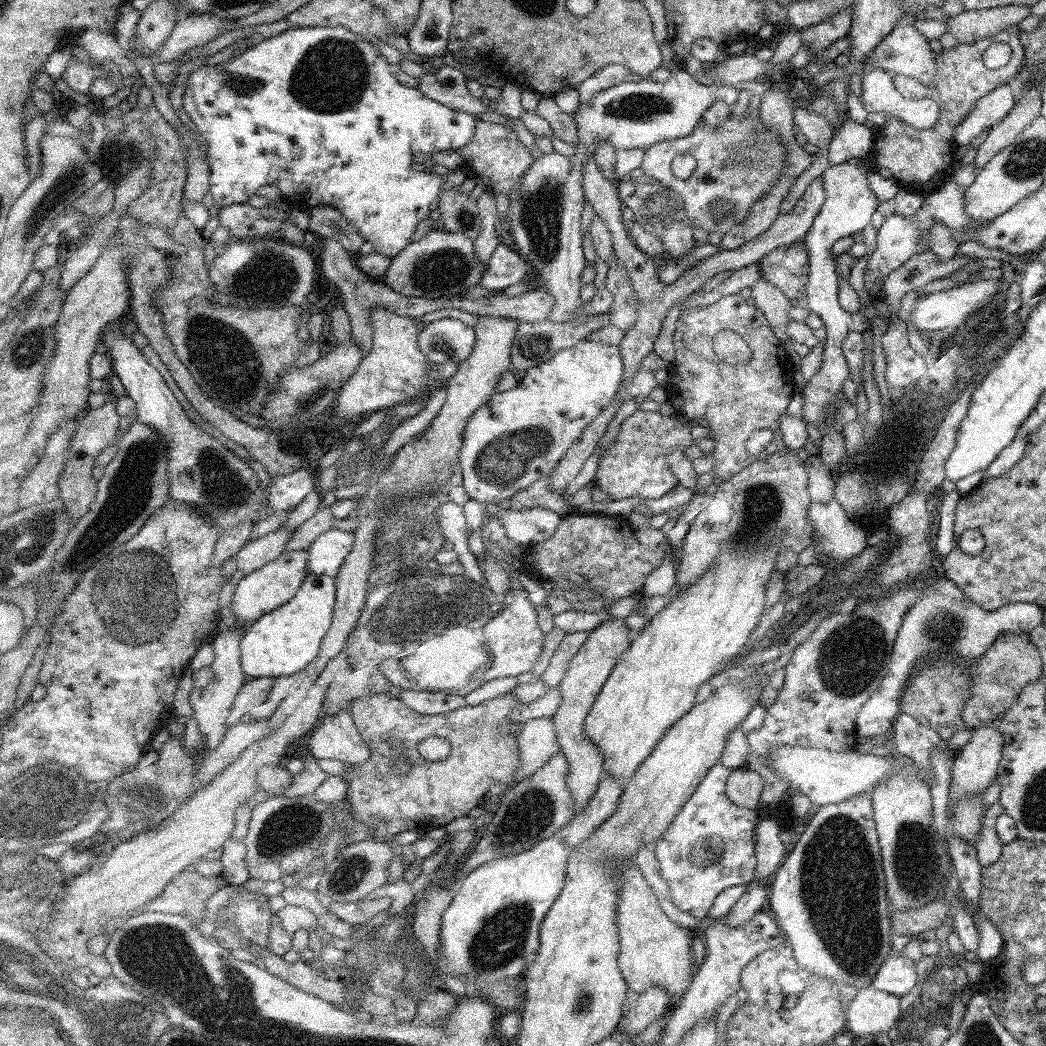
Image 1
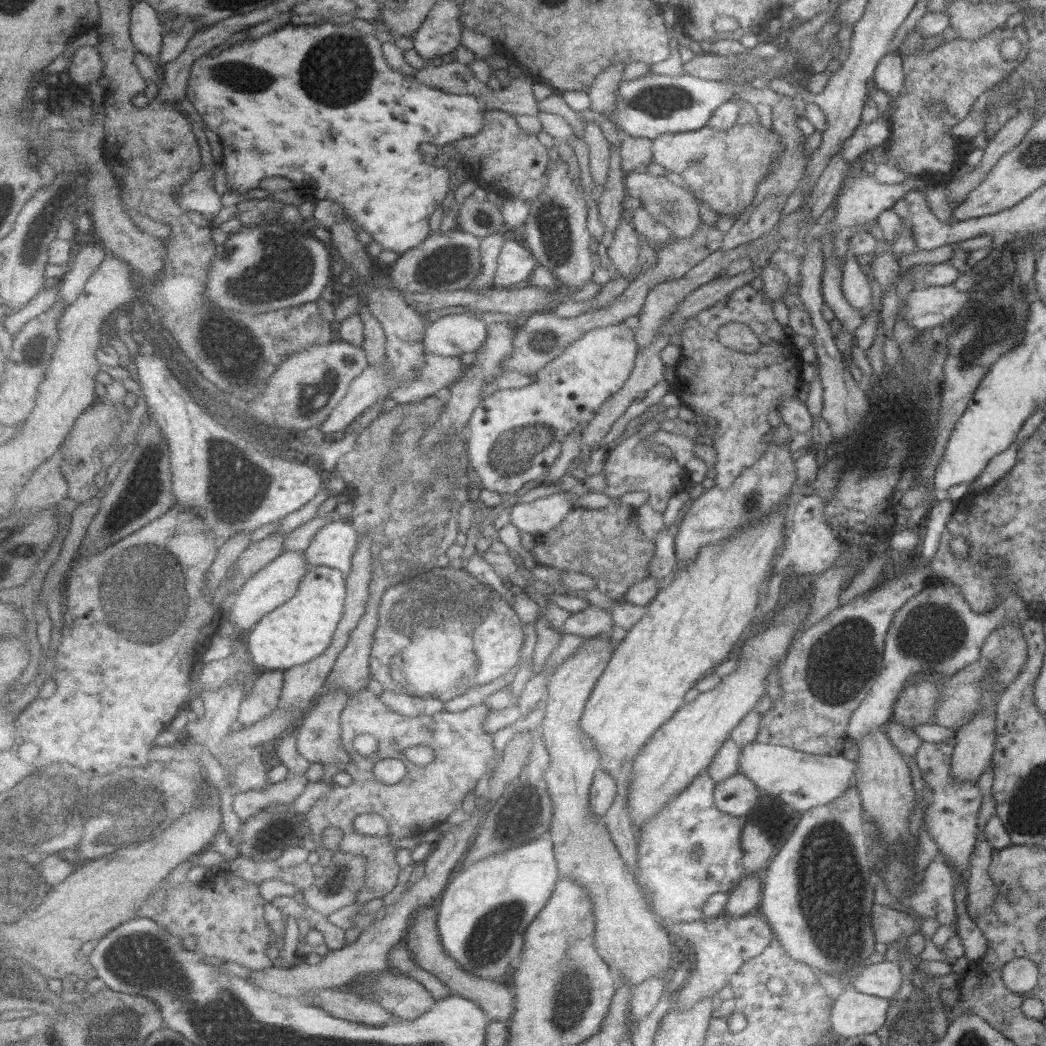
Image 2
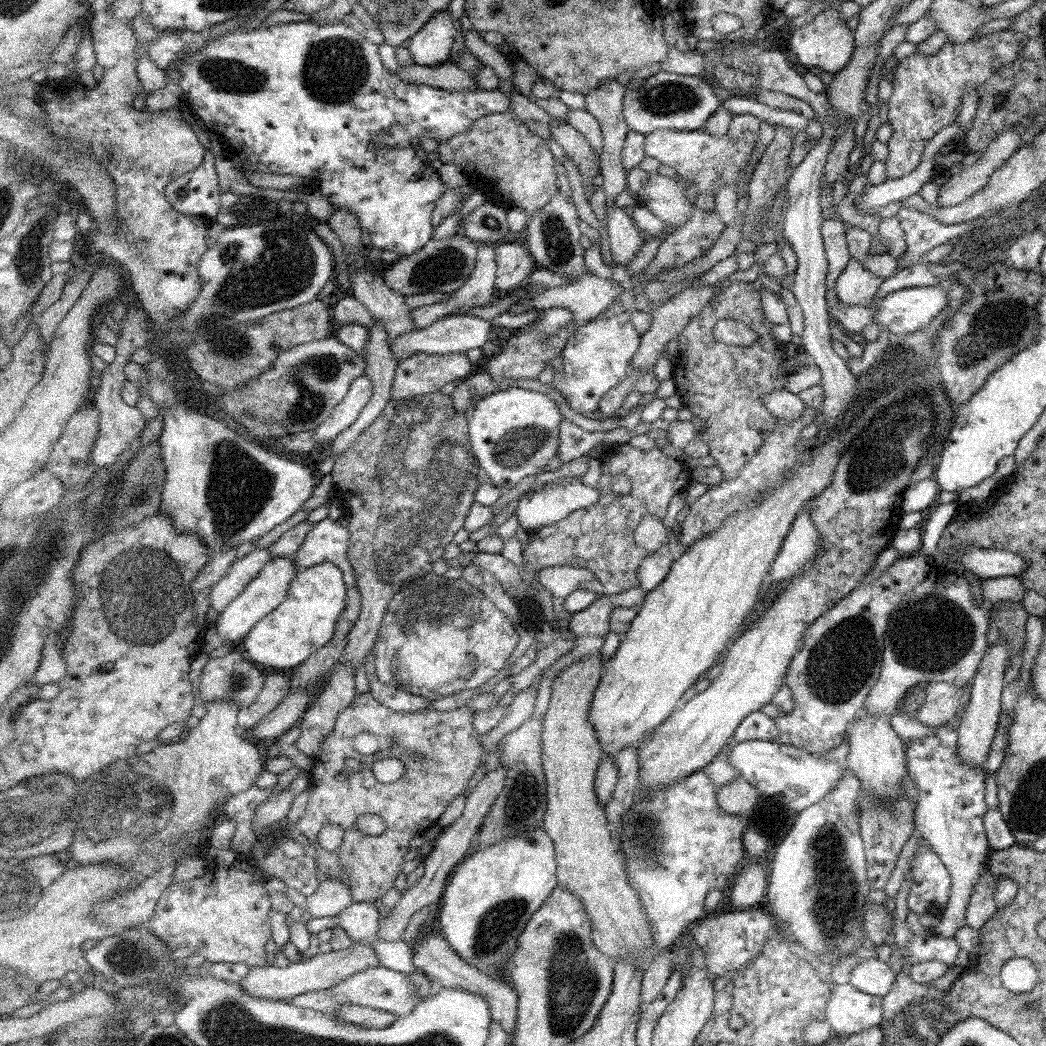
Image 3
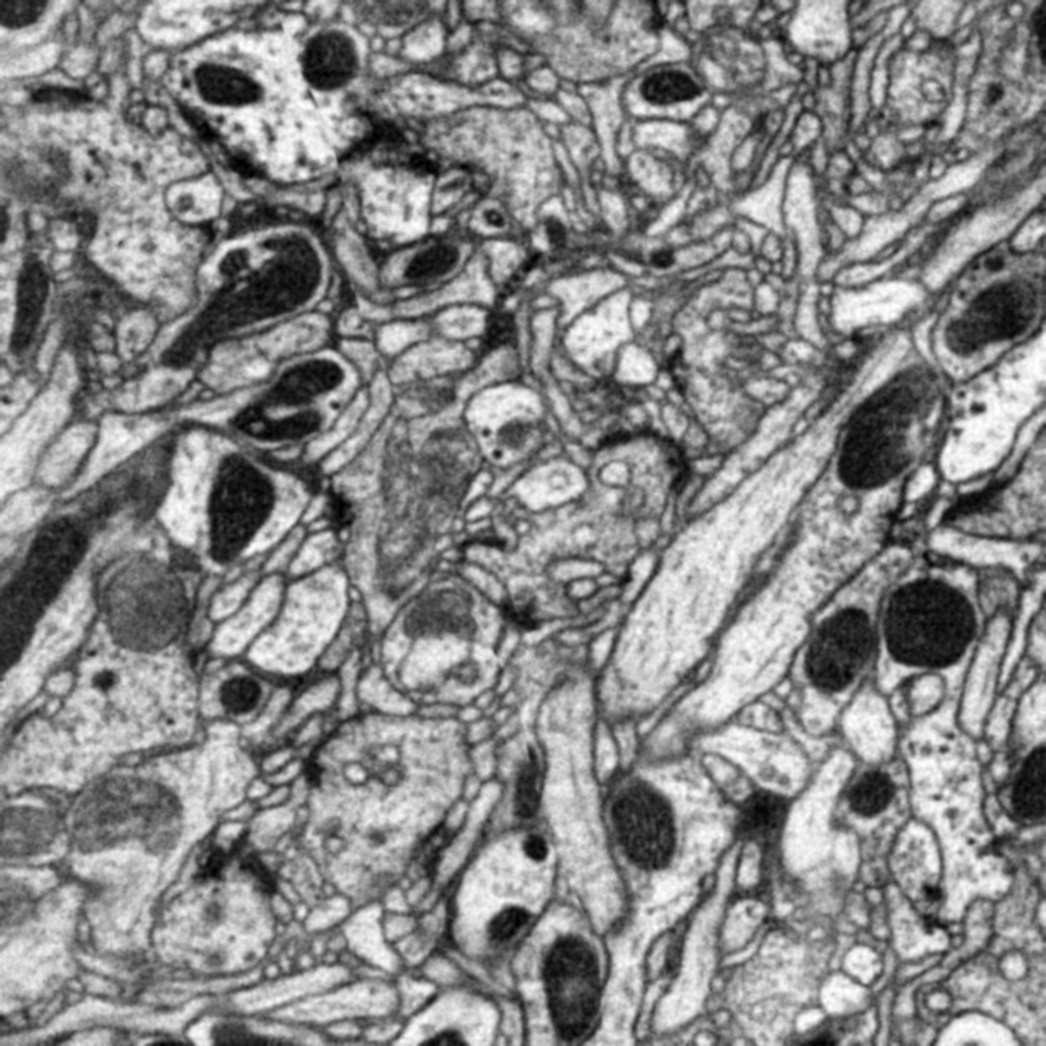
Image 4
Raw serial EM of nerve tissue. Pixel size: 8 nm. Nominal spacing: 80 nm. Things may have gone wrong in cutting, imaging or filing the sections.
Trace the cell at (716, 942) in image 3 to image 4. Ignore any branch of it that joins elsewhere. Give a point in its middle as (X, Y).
(745, 916)

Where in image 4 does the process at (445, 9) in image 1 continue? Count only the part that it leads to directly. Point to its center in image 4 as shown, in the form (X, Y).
(427, 44)

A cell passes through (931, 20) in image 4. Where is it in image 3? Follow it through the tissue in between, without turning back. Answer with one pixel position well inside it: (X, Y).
(960, 21)

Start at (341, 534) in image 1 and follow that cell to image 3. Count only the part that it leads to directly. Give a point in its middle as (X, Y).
(330, 542)

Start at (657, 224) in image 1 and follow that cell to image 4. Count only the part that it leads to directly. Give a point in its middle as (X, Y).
(655, 178)

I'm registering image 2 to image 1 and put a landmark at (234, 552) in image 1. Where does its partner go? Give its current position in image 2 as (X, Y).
(245, 546)

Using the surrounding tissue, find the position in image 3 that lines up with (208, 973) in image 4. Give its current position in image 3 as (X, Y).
(205, 964)

